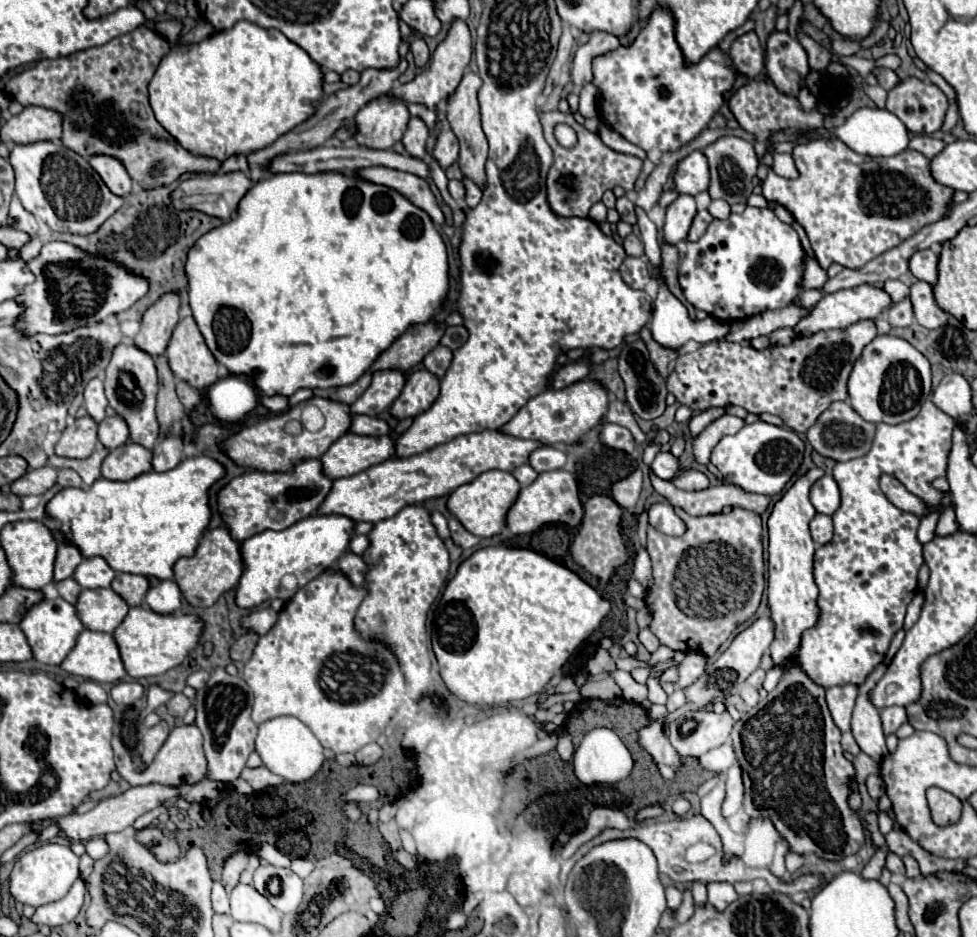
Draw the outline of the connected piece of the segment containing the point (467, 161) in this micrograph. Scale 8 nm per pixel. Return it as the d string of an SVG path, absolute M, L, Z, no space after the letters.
M466 73L464 79L460 81L458 89L454 91L454 95L446 101L446 109L448 109L448 121L450 127L454 131L454 135L458 137L460 143L460 171L466 179L474 181L482 191L486 189L486 157L488 157L488 141L486 135L482 133L482 125L480 125L480 105L478 105L478 89L482 87L482 79L476 73Z

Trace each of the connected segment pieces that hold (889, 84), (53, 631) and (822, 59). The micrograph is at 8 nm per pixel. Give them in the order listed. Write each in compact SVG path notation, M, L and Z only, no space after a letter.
M876 67L876 69L872 69L872 75L876 77L878 85L880 85L882 89L886 89L886 91L894 89L894 85L900 83L900 77L898 77L892 69L886 69L886 67Z
M42 599L38 605L34 605L24 619L20 621L20 627L32 647L34 659L46 665L60 665L68 653L74 649L78 635L84 631L84 625L78 617L78 611L74 605L70 605L64 599Z
M798 31L798 39L800 39L800 43L804 45L804 49L806 49L806 53L808 53L808 61L810 61L812 71L826 69L828 63L830 63L830 53L828 53L824 47L820 47L814 39L810 39L808 35L804 35L804 33L800 33L800 31Z

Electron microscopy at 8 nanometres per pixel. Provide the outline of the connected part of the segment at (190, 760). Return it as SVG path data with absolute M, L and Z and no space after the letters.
M180 725L174 727L166 739L166 743L162 745L162 749L158 751L156 759L146 767L146 771L136 773L132 769L132 761L130 755L126 751L126 747L122 745L122 741L118 737L114 737L114 759L116 759L116 771L130 783L130 785L150 785L150 783L160 783L160 785L170 785L170 787L178 787L182 781L190 781L190 785L196 785L198 781L208 779L206 773L206 755L202 749L202 733L198 731L196 725Z

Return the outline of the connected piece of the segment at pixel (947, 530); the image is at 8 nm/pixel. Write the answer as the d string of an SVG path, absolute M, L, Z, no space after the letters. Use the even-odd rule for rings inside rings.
M943 493L940 511L940 519L938 519L938 525L936 525L936 535L938 535L938 537L954 535L954 533L958 531L958 521L956 521L956 517L954 517L951 494Z

